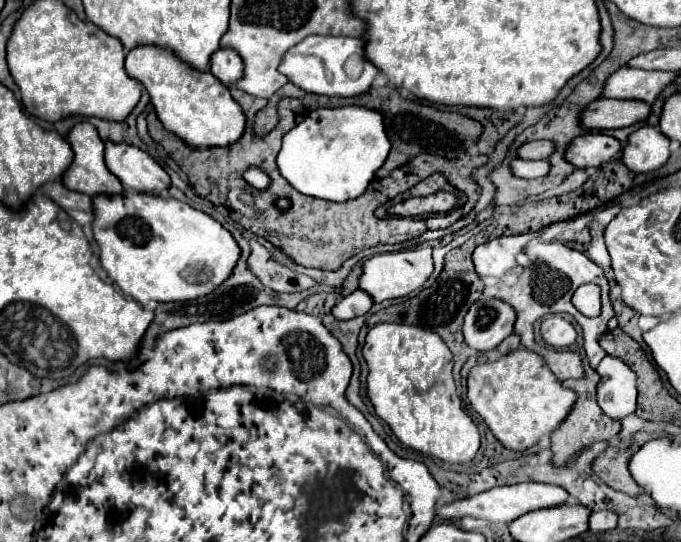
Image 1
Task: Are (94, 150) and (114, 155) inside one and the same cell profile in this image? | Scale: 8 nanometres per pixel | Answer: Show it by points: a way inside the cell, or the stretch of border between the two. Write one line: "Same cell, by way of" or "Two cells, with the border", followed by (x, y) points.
Two cells, with the border (105, 142), (105, 161), (107, 167), (113, 175), (119, 178), (119, 181), (126, 190)

